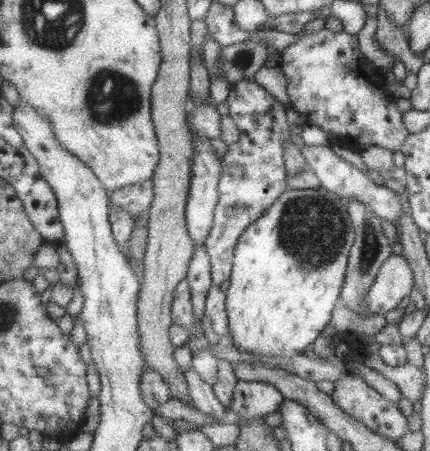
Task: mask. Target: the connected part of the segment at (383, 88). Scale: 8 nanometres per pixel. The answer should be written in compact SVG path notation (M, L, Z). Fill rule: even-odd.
M322 28L316 32L296 35L297 40L283 49L278 62L285 72L293 108L310 125L324 131L331 144L361 151L372 145L384 147L392 153L402 151L402 144L410 137L404 126L404 113L396 107L397 99L388 91L388 82L370 59L364 57L358 45L358 37L350 36L346 29L341 32Z

